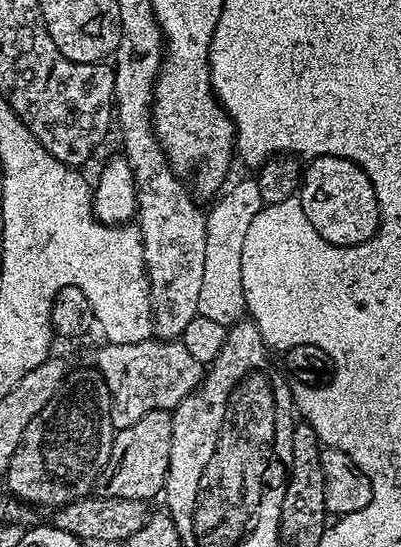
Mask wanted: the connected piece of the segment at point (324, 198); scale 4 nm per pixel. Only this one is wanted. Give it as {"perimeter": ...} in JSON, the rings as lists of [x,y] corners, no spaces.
{"perimeter":[[[342,156],[312,157],[303,168],[299,199],[307,222],[315,226],[328,244],[340,248],[355,246],[367,242],[377,233],[381,215],[375,190],[365,171]]]}

